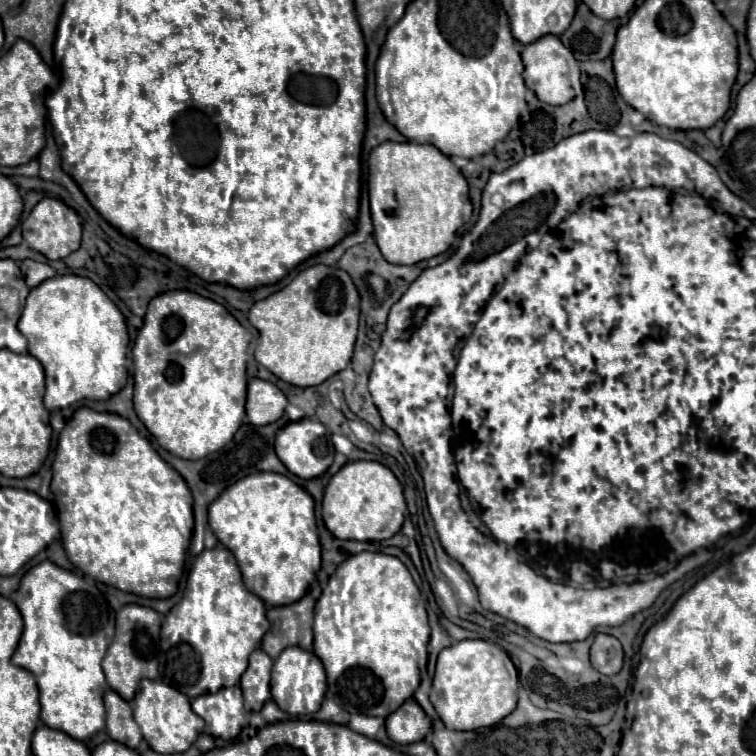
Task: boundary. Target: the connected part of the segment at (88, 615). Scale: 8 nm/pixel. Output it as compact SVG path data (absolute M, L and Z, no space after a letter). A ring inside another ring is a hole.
M51 560L39 562L33 566L19 584L19 590L13 596L17 604L25 628L19 640L19 646L13 654L13 662L35 676L39 686L39 702L41 702L41 720L55 730L63 730L75 740L85 740L99 732L105 726L105 708L103 708L103 692L107 688L105 674L101 670L101 660L107 652L107 646L113 640L115 632L115 610L109 606L107 598L99 592L97 584L89 578L83 578L75 572L69 572Z

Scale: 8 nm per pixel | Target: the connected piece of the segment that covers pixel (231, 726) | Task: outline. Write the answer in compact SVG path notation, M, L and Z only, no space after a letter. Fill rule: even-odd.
M239 686L197 696L191 706L193 712L205 720L205 734L221 740L233 740L243 728L245 710Z

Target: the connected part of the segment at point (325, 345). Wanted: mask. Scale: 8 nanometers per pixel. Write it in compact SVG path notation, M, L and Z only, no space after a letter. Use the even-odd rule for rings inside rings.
M315 264L299 272L285 288L251 306L249 322L259 330L255 360L289 384L319 386L347 368L353 356L359 314L359 292L351 276L337 266Z

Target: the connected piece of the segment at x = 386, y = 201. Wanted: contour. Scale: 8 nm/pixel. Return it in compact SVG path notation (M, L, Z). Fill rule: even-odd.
M383 142L369 154L369 198L371 198L371 220L373 236L383 254L391 264L417 264L449 250L455 234L469 222L473 204L469 198L469 184L459 168L431 144L415 142Z

